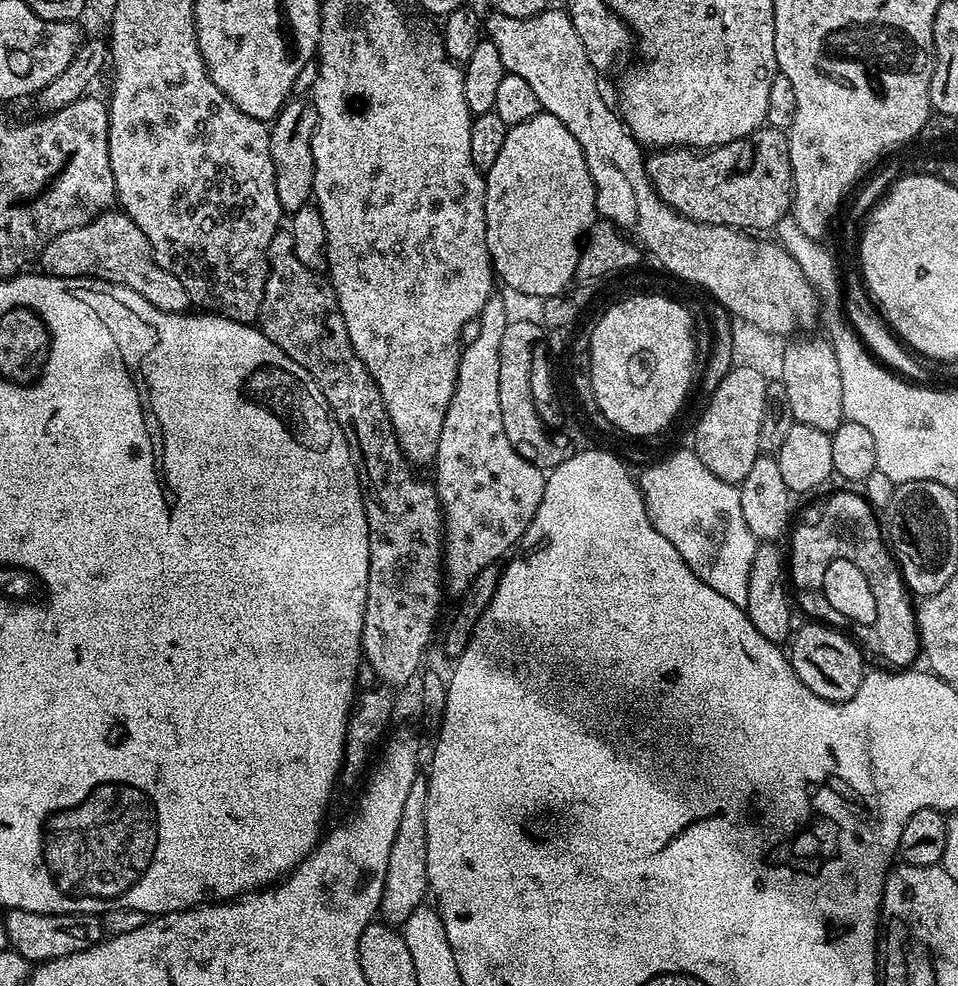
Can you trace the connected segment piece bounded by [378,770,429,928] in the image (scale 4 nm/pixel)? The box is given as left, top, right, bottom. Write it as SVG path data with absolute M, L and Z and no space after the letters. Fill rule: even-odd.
M417 771L406 794L405 805L402 806L402 817L398 824L398 832L394 838L394 845L390 850L387 863L386 882L383 886L383 896L378 909L379 917L391 927L402 926L410 914L428 896L428 871L426 870L426 822L425 808L428 801L428 775L425 771ZM425 898L425 900L423 900Z

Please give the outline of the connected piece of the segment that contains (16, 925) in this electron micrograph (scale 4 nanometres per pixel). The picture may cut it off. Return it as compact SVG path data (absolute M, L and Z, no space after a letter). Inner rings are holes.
M10 908L3 913L2 923L5 926L7 947L11 951L17 952L29 962L43 962L46 960L57 960L66 958L70 954L78 954L82 950L89 948L91 944L100 943L105 935L101 917L96 914L61 914L58 912L31 912L21 908Z

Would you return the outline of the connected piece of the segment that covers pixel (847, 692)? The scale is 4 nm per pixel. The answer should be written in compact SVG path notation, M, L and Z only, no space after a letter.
M806 622L802 630L792 633L791 644L790 659L794 674L798 674L802 683L814 694L818 694L818 698L833 700L835 704L854 698L866 675L864 656L842 633L824 624Z

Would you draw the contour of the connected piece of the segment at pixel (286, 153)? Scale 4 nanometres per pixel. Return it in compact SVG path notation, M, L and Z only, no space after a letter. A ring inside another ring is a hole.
M292 98L271 121L270 158L274 164L274 190L278 192L281 213L291 214L313 199L312 135L316 129L316 109L307 99Z

